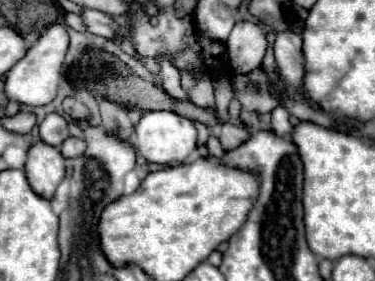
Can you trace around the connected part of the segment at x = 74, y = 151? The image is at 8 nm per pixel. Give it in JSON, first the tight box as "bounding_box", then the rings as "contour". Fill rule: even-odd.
{"bounding_box":[60,138,86,158],"contour":[[[68,138],[62,146],[60,146],[60,152],[64,158],[78,158],[80,154],[84,154],[86,150],[86,142],[80,140],[80,138]]]}

